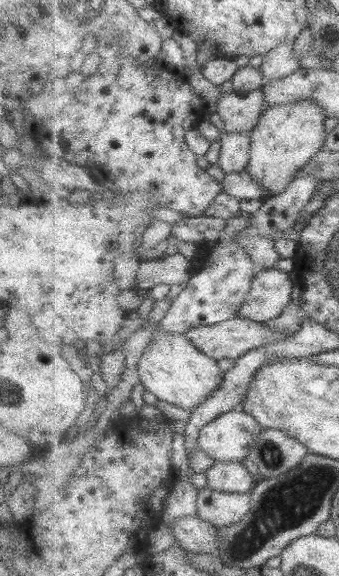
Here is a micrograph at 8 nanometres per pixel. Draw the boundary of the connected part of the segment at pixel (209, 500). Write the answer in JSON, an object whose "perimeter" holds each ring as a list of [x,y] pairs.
{"perimeter":[[[200,488],[197,497],[198,516],[217,528],[238,523],[250,511],[251,494],[218,492]]]}

